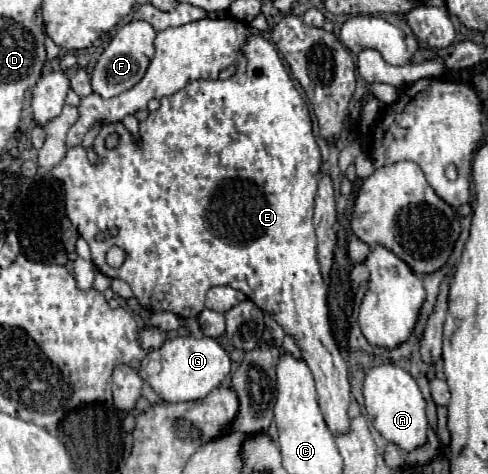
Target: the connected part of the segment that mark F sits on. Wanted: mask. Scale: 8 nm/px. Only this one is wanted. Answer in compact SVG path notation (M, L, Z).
M130 21L126 23L110 41L110 45L100 55L94 71L92 71L92 89L102 97L114 97L128 89L132 89L146 73L146 67L154 55L154 37L156 31L146 21Z

